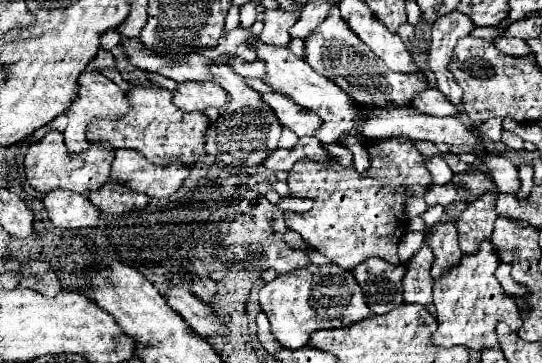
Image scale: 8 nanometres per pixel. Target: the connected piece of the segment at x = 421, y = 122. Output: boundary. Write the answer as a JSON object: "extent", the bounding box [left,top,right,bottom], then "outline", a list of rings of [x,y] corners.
{"extent":[253,37,521,195],"outline":[[[257,37],[257,41],[253,41],[253,49],[257,49],[257,61],[263,61],[267,67],[267,77],[263,79],[263,83],[267,83],[273,91],[277,91],[281,95],[287,95],[291,101],[295,101],[303,109],[309,109],[321,117],[323,125],[315,133],[315,137],[321,143],[335,143],[343,131],[359,129],[365,137],[371,137],[371,139],[401,135],[401,137],[409,137],[413,141],[431,141],[433,144],[446,143],[450,146],[466,144],[472,147],[483,163],[487,165],[497,189],[507,195],[517,195],[517,191],[521,187],[517,167],[507,157],[489,155],[485,145],[482,144],[483,141],[471,131],[469,125],[465,125],[463,119],[459,119],[459,117],[429,117],[425,113],[417,113],[413,107],[395,107],[395,109],[389,107],[389,109],[367,109],[365,111],[365,109],[359,109],[357,105],[353,105],[349,95],[343,93],[333,81],[329,81],[327,77],[309,69],[309,65],[301,57],[295,57],[287,47],[285,49],[271,47],[271,45],[265,45],[263,41],[259,41],[259,37]]]}

